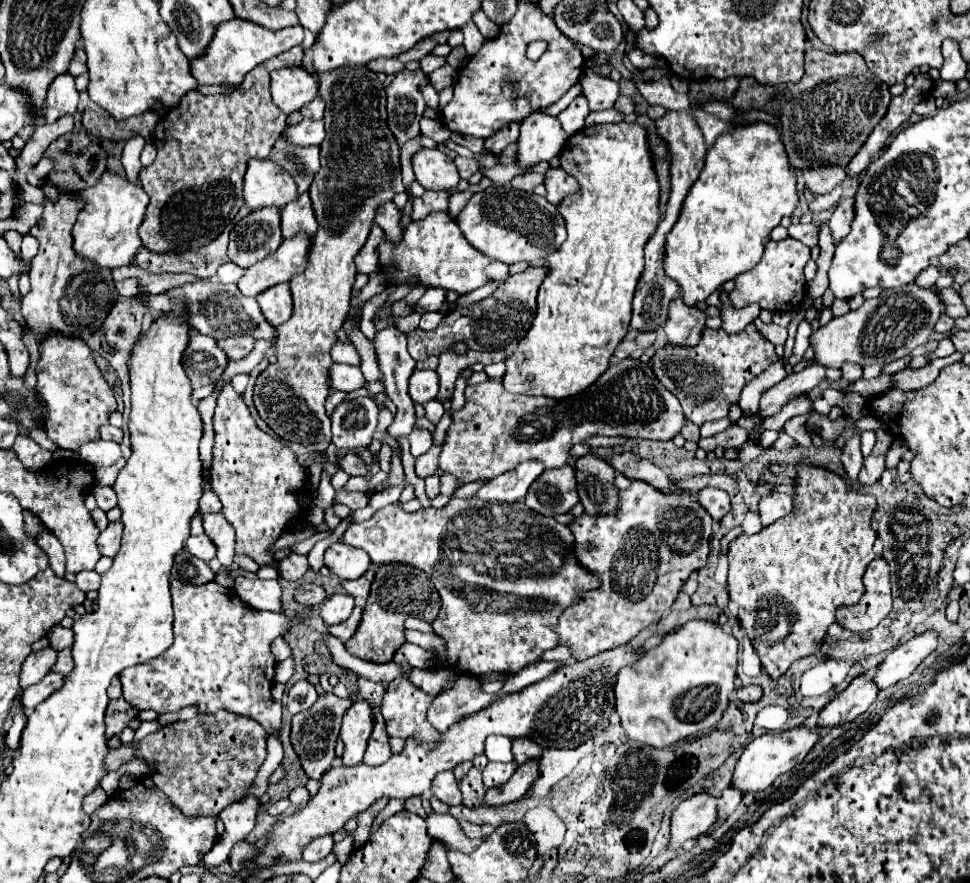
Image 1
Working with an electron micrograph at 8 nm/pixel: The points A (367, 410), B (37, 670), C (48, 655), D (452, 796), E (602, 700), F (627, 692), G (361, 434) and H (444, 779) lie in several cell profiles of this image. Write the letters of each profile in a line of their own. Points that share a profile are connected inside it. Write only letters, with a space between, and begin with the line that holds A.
A G
B C
D H
E
F

